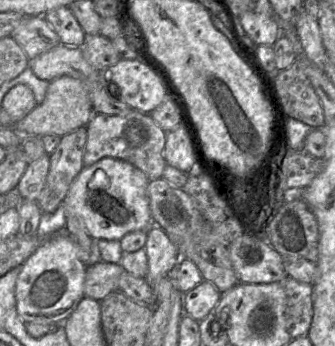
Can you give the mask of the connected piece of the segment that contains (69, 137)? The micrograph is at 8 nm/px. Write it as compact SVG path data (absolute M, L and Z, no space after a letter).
M87 128L63 136L50 154L50 169L38 199L42 213L54 213L64 202L69 189L84 167L83 156L87 143Z

